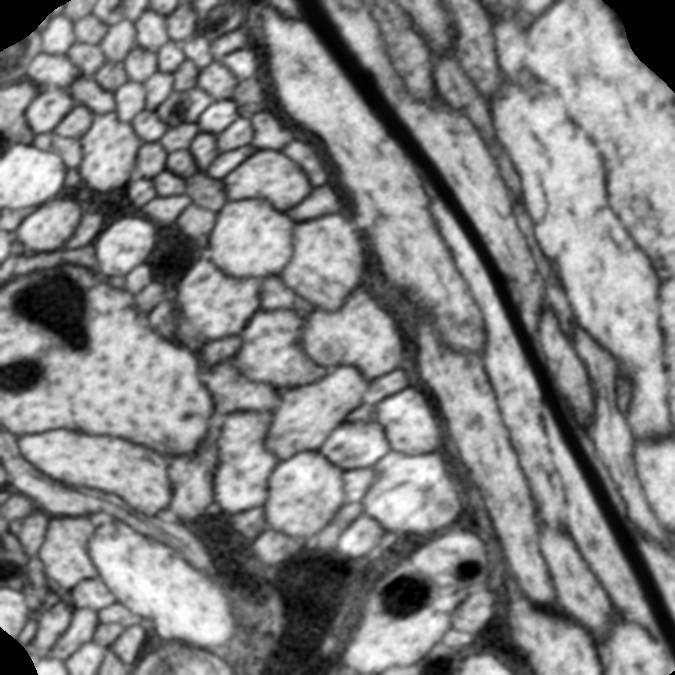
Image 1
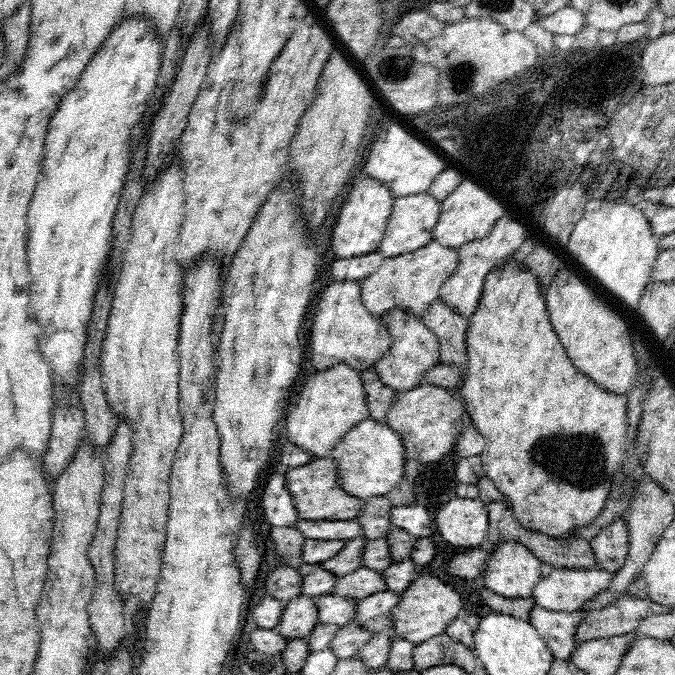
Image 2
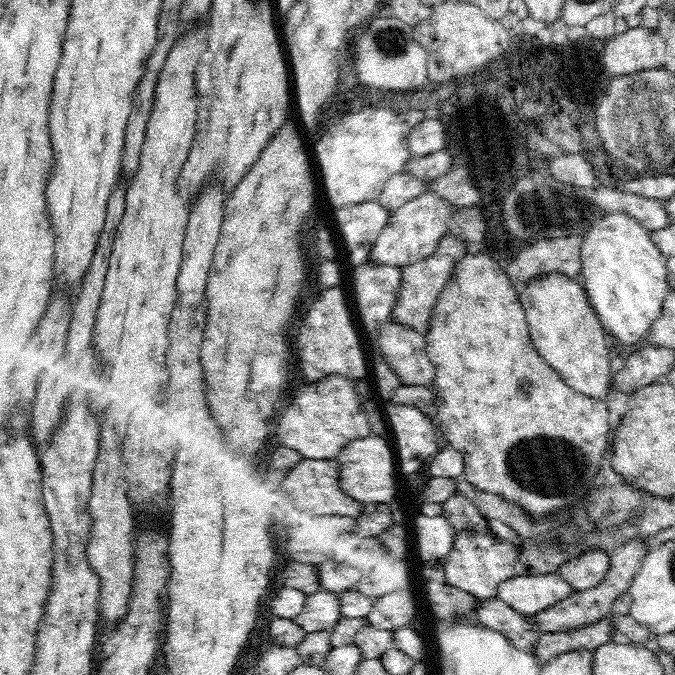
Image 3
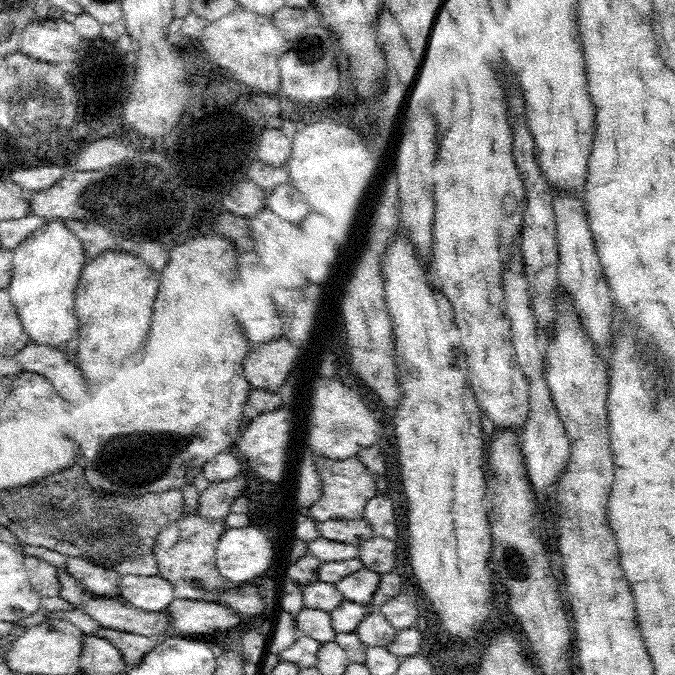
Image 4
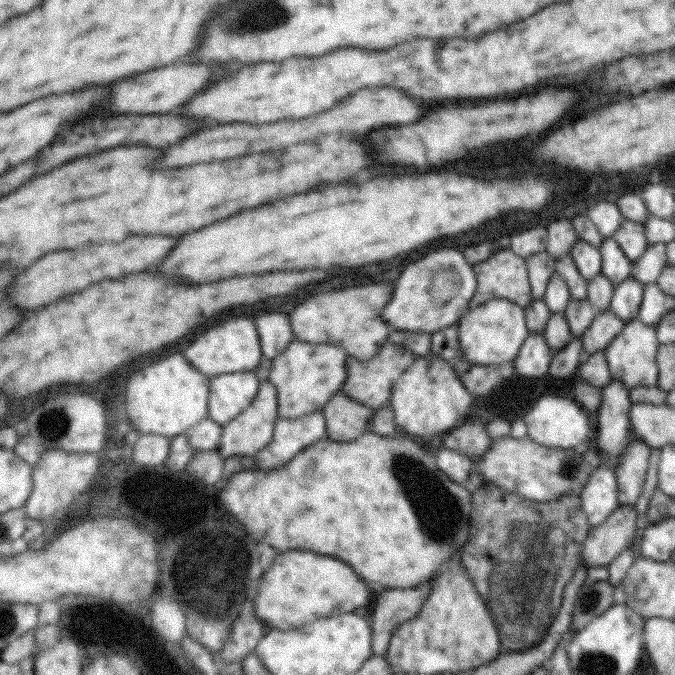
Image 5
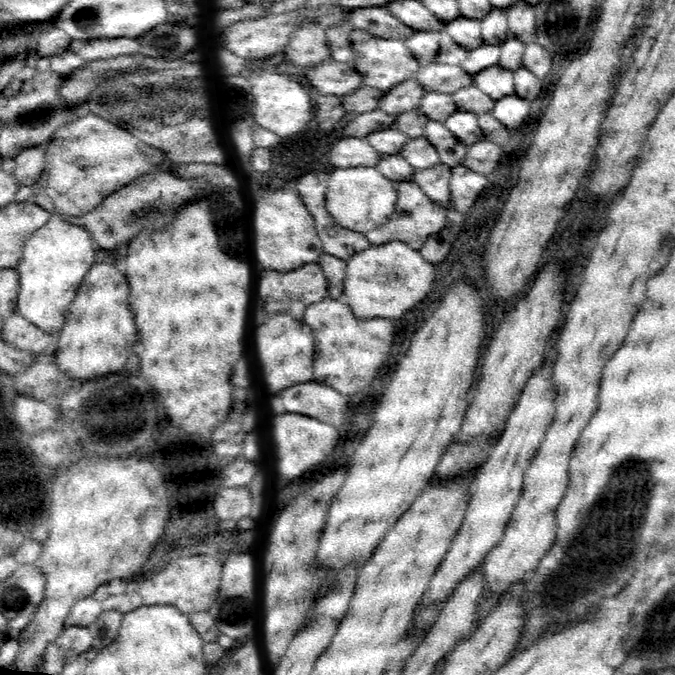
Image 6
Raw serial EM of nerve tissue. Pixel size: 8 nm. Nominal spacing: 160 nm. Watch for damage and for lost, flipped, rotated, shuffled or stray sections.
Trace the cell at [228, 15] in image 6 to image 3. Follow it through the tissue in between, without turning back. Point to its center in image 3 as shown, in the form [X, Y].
[583, 573]

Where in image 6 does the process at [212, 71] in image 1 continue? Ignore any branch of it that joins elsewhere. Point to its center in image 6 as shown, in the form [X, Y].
[497, 81]

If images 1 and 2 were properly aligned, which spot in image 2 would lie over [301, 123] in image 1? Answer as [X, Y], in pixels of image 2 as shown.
[271, 532]

